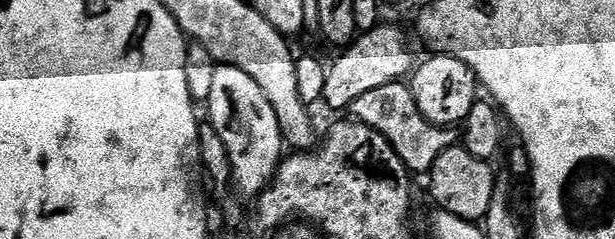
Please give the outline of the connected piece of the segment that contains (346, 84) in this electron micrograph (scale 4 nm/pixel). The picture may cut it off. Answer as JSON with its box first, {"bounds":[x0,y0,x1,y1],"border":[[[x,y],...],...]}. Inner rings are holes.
{"bounds":[321,23,419,110],"border":[[[382,23],[371,31],[361,33],[352,45],[348,46],[337,57],[337,62],[328,68],[325,74],[325,86],[321,101],[333,109],[348,110],[359,95],[367,95],[379,83],[401,81],[412,74],[419,57],[413,54],[413,45],[409,37],[397,25]]]}

